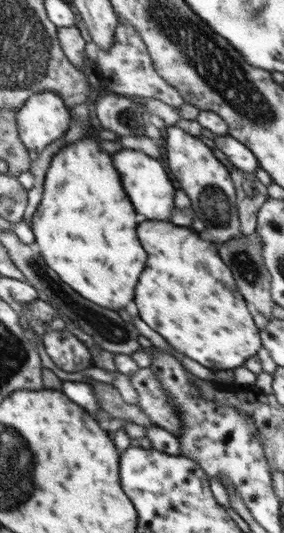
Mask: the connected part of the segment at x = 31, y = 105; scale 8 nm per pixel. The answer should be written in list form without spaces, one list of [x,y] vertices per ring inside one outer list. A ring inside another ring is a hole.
[[[45,91],[34,94],[16,112],[19,138],[28,150],[40,153],[54,140],[61,139],[71,126],[70,111],[67,102],[56,92]]]

